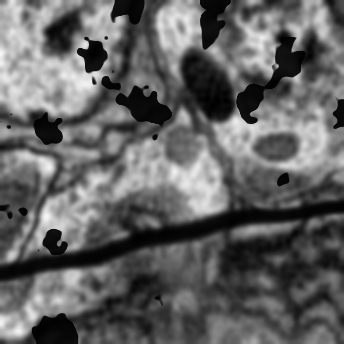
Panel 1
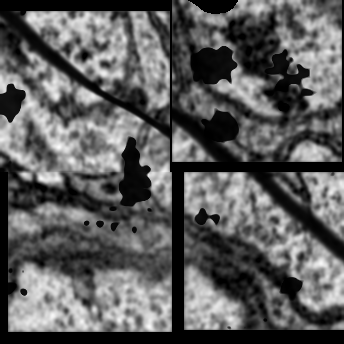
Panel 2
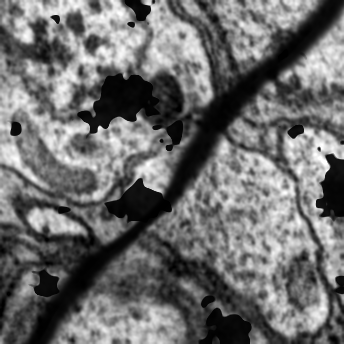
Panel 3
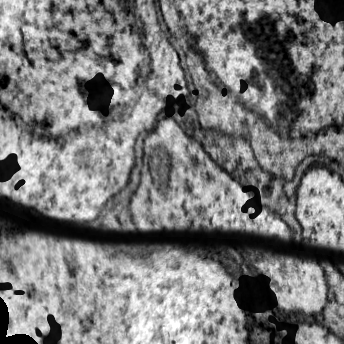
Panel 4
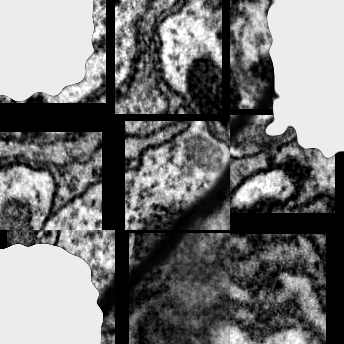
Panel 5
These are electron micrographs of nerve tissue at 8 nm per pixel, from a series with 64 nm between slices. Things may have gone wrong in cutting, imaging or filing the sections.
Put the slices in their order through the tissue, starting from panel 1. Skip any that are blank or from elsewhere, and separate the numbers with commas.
1, 5, 3, 2, 4

